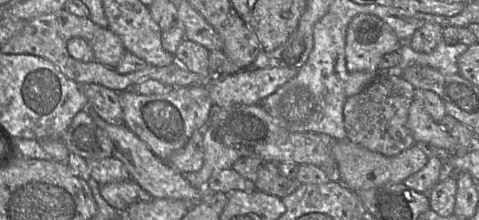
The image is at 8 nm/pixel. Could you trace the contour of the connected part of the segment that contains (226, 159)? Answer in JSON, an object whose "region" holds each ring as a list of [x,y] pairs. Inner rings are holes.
{"region":[[[207,125],[202,130],[202,134],[204,149],[202,168],[183,175],[194,188],[203,190],[214,174],[221,170],[232,168],[233,164],[241,156],[235,149],[217,140],[214,132]]]}

